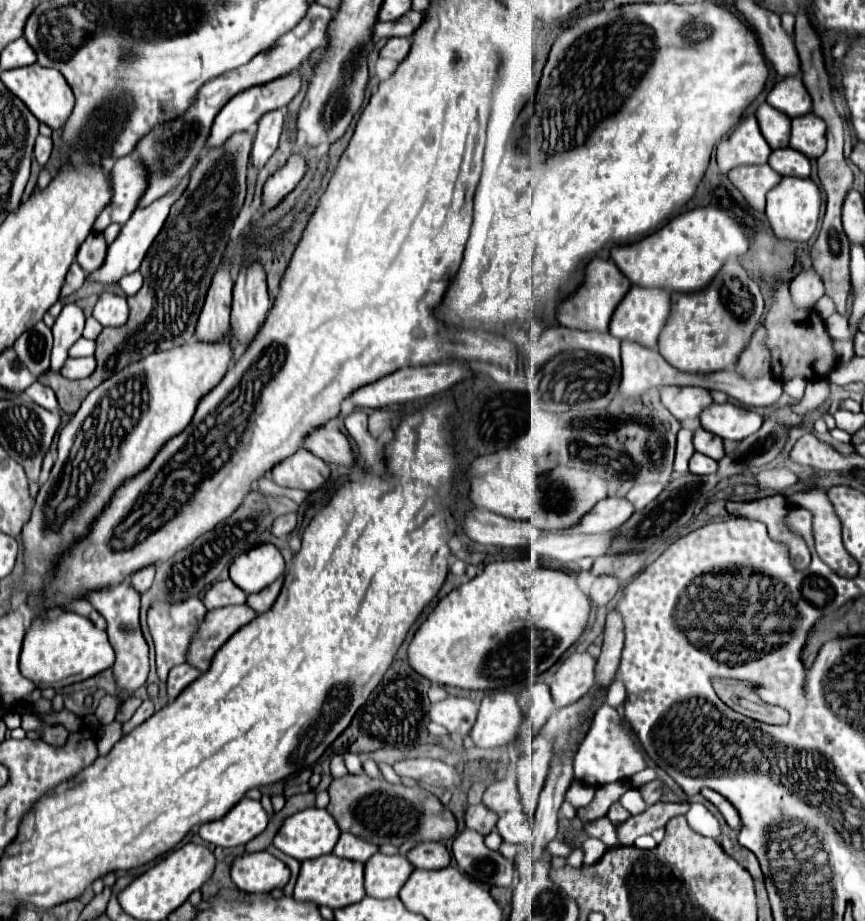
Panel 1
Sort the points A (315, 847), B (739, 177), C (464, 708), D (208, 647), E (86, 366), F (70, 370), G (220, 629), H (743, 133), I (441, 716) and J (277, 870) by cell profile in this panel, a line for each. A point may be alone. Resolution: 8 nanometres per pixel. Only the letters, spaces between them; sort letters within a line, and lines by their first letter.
A
B
C I
D G
E F
H
J

